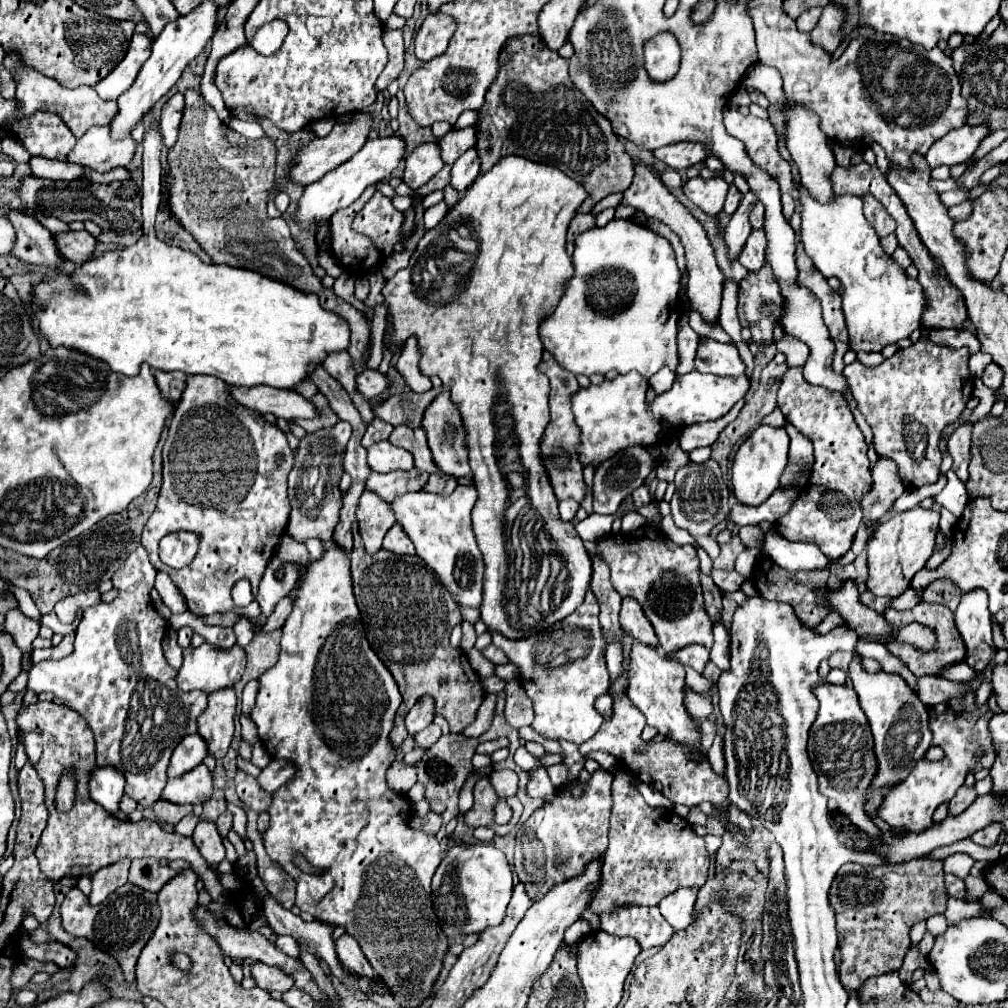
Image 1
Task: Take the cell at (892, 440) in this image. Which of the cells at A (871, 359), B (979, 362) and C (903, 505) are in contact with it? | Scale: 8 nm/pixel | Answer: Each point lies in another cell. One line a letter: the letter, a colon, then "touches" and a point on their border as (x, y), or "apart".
A: touches (870, 366)
B: touches (969, 368)
C: touches (923, 485)

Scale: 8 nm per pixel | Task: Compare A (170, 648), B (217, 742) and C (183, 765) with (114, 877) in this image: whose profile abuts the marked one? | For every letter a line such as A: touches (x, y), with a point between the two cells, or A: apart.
A: apart
B: apart
C: apart

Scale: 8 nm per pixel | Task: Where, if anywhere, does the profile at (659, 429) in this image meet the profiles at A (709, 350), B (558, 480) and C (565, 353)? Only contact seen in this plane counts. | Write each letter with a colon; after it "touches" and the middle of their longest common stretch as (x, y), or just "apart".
A: touches (717, 374)
B: touches (577, 427)
C: touches (635, 371)

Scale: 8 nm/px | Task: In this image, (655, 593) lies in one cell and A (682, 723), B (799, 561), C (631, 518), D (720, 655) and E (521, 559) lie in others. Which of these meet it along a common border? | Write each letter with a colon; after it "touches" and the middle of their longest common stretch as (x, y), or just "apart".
A: touches (662, 651)
B: apart
C: touches (634, 530)
D: touches (713, 637)
E: touches (586, 549)

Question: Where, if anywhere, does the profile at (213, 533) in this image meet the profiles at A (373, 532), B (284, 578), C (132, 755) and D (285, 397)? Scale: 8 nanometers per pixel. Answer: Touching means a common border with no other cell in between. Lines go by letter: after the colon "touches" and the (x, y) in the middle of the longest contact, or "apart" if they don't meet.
A: apart
B: touches (262, 577)
C: touches (148, 557)
D: touches (241, 404)

